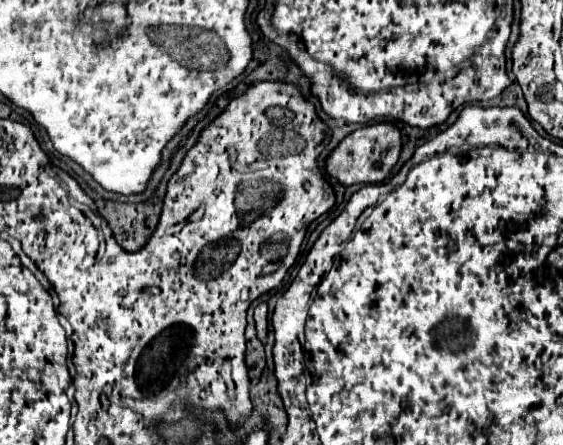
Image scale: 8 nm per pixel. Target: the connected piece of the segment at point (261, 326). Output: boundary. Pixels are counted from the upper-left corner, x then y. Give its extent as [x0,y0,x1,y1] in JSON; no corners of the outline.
[254,303,268,341]

